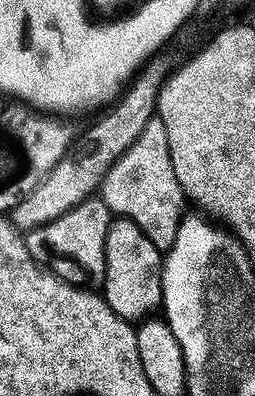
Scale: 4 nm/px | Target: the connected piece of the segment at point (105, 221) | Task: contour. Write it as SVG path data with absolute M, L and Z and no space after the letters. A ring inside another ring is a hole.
M93 195L78 203L64 215L58 215L50 223L37 229L27 230L26 240L28 249L37 261L73 261L90 280L96 283L103 282L104 268L106 267L106 235L112 225L114 214L108 210L106 203L99 196Z

